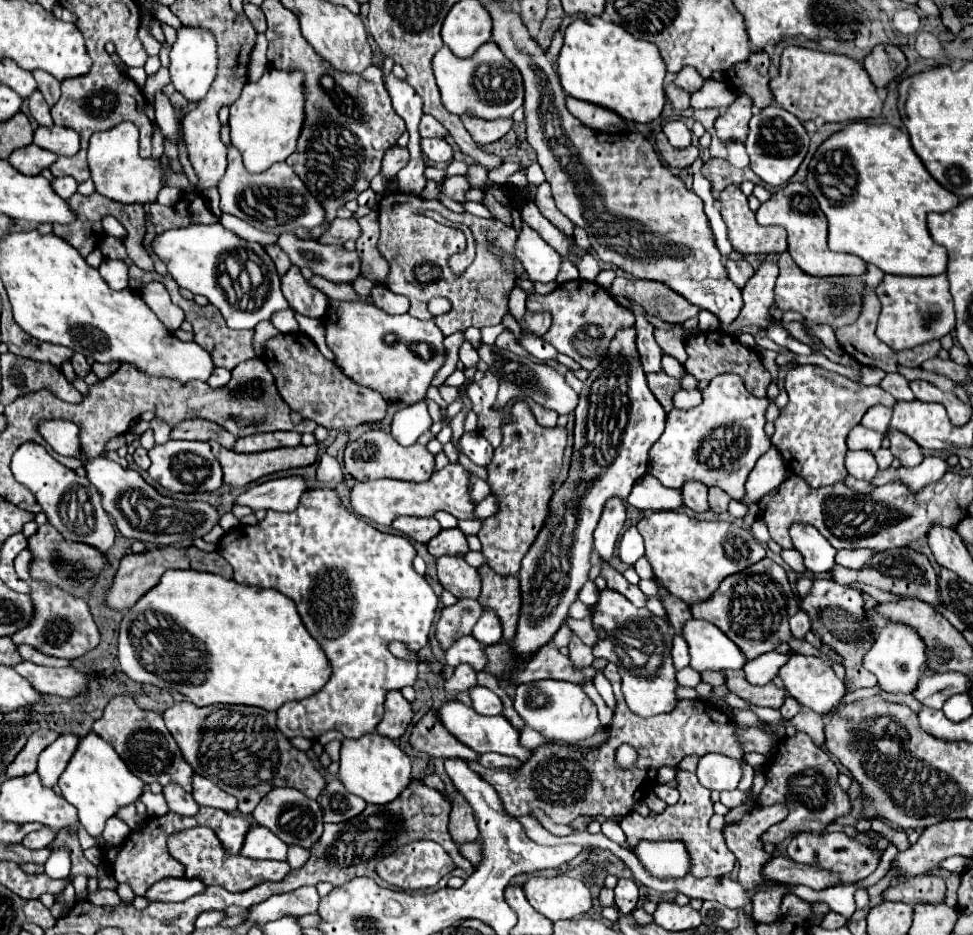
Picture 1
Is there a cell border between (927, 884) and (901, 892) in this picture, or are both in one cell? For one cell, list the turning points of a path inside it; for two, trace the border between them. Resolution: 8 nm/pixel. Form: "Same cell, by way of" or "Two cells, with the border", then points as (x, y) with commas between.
Same cell, by way of (914, 884)

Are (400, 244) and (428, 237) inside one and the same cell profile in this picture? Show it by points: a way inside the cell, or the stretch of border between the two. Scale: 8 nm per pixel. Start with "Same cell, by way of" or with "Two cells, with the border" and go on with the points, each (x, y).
Same cell, by way of (413, 239)

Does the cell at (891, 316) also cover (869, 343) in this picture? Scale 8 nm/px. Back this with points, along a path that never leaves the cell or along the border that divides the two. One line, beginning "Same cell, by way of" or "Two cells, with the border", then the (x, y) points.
Two cells, with the border (875, 289), (881, 301), (876, 327), (878, 339), (881, 339), (894, 351), (905, 351), (933, 340), (940, 340)

